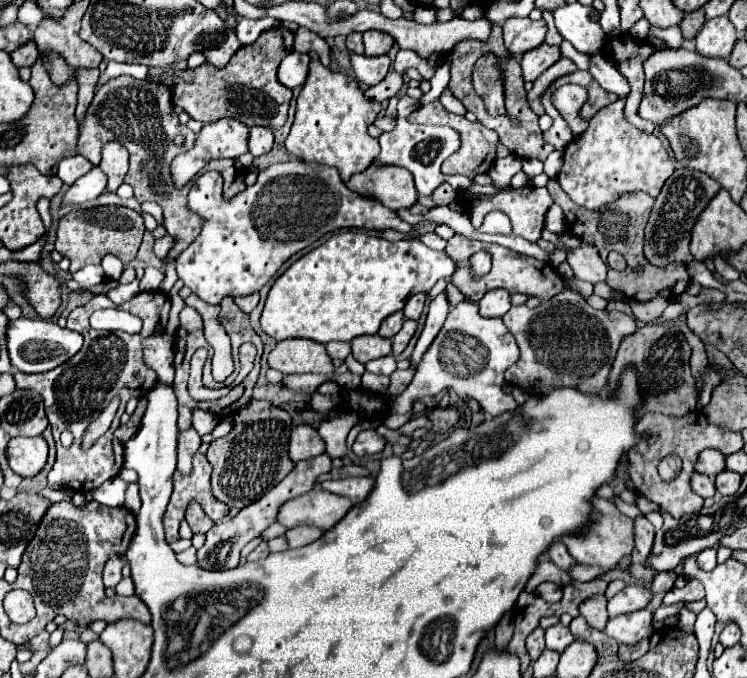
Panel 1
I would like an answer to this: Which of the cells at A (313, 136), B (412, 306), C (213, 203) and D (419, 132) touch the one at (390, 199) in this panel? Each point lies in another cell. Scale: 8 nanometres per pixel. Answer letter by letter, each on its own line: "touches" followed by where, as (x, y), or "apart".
A: touches (358, 172)
B: apart
C: touches (383, 204)
D: touches (405, 169)

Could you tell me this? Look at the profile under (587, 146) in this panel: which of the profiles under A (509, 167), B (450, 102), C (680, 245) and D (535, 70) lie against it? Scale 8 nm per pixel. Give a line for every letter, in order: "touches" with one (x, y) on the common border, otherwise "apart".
A: apart
B: apart
C: touches (666, 180)
D: apart

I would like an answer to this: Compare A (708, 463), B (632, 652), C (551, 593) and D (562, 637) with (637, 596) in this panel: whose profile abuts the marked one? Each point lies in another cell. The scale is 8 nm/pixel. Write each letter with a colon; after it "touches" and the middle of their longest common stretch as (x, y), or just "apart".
A: apart
B: apart
C: apart
D: apart

